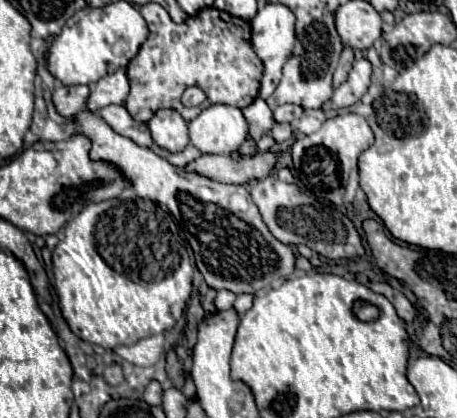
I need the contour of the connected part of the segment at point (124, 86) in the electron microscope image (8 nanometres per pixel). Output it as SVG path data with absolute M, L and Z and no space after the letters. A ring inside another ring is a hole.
M118 69L112 75L102 77L98 83L90 87L90 97L86 109L98 113L102 107L108 105L122 105L128 97L128 77L126 69Z

